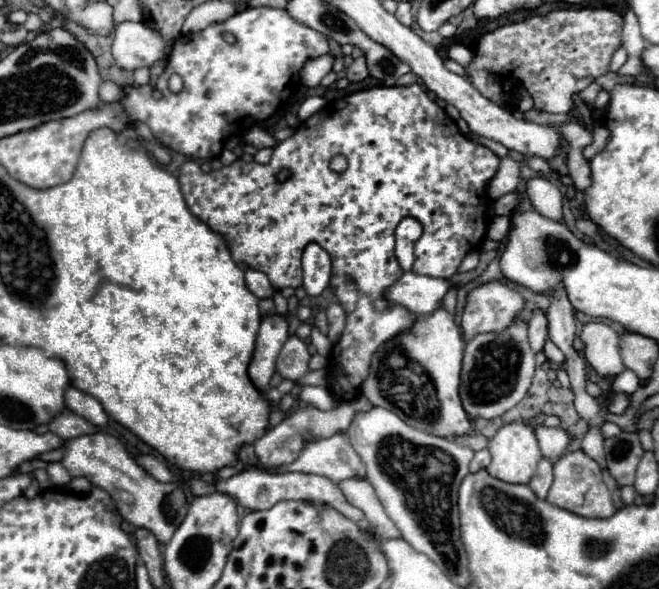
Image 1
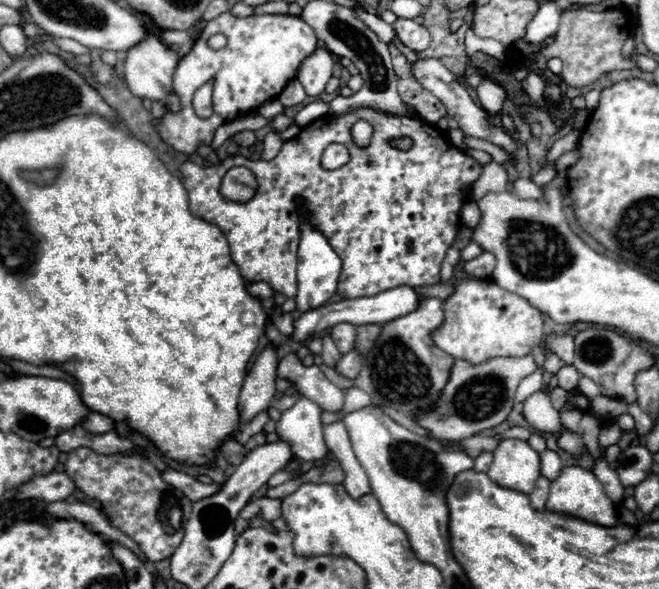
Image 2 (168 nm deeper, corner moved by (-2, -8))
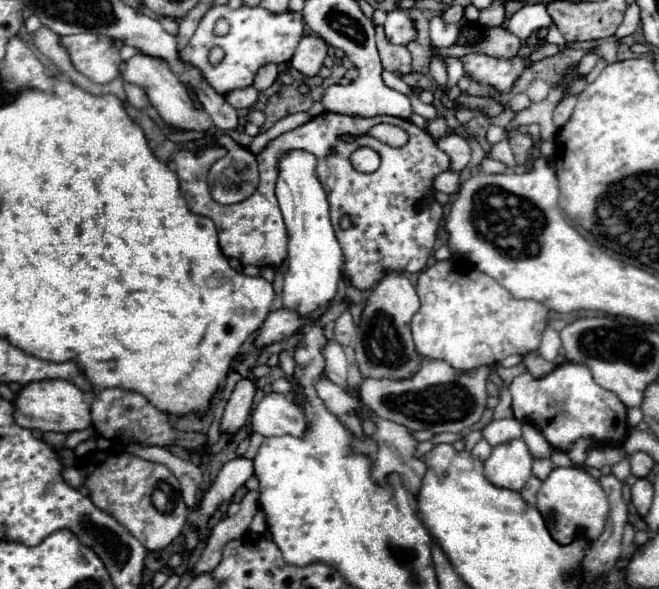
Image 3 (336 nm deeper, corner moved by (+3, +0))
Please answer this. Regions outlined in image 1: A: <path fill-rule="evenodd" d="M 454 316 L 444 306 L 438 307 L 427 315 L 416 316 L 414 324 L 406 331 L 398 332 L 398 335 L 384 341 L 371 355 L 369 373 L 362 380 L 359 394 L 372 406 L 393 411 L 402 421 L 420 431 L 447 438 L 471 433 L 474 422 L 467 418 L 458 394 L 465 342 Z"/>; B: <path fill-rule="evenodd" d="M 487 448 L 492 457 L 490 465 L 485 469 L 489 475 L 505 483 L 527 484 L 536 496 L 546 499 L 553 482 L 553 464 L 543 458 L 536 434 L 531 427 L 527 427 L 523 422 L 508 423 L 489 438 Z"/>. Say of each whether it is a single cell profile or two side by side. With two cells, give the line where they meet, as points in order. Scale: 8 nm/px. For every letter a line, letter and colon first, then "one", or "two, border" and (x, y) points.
A: one
B: two, border (543, 458), (537, 463), (534, 474), (526, 483)

